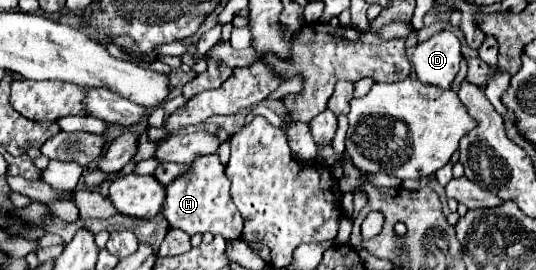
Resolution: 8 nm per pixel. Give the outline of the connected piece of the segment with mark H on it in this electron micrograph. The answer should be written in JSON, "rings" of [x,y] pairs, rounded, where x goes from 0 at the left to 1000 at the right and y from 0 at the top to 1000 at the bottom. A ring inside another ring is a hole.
{"rings":[[[407,570],[362,585],[358,615],[317,689],[310,689],[310,733],[299,793],[306,793],[306,807],[313,815],[313,844],[332,844],[354,874],[390,859],[412,870],[422,893],[450,878],[455,815],[429,733],[429,674],[422,667],[418,615],[403,600],[403,585]]]}

